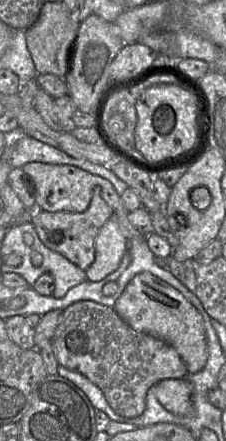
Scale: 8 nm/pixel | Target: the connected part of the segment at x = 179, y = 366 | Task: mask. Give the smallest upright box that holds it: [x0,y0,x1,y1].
[52,300,188,418]

